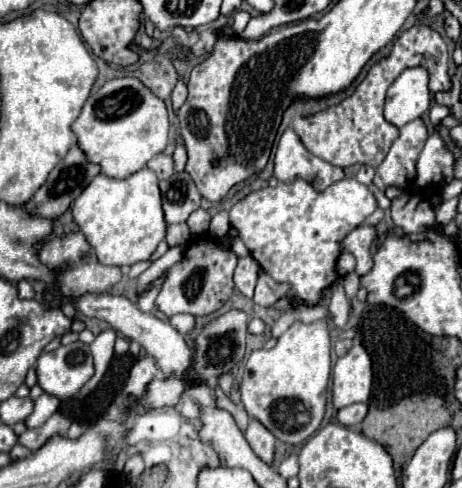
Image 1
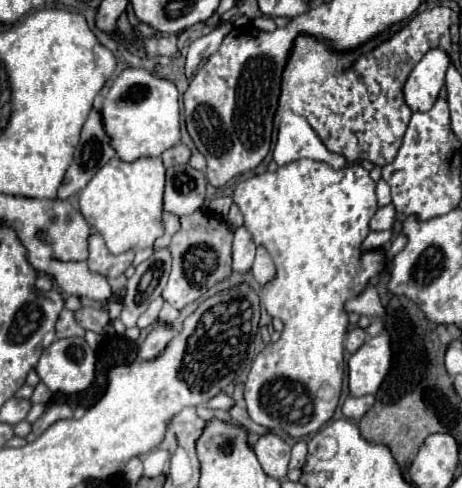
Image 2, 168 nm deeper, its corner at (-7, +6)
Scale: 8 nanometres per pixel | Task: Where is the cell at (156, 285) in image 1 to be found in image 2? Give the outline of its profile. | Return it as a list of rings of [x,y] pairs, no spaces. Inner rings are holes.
[[[157,298],[151,306],[149,306],[149,310],[141,316],[141,322],[139,322],[139,326],[143,328],[143,326],[151,326],[153,322],[155,322],[155,318],[157,318],[157,312],[161,310],[161,306],[163,306],[163,298]]]

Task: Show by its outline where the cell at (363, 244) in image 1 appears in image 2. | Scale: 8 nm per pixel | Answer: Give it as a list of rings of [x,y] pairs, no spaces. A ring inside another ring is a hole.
[[[387,204],[375,212],[369,226],[371,226],[371,230],[389,230],[393,226],[393,222],[395,222],[395,206]]]

